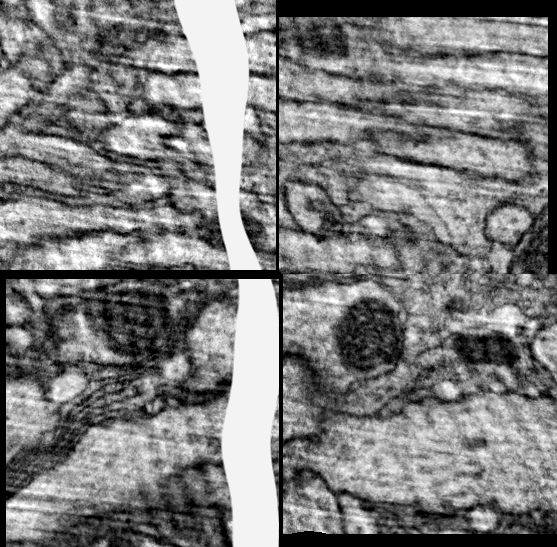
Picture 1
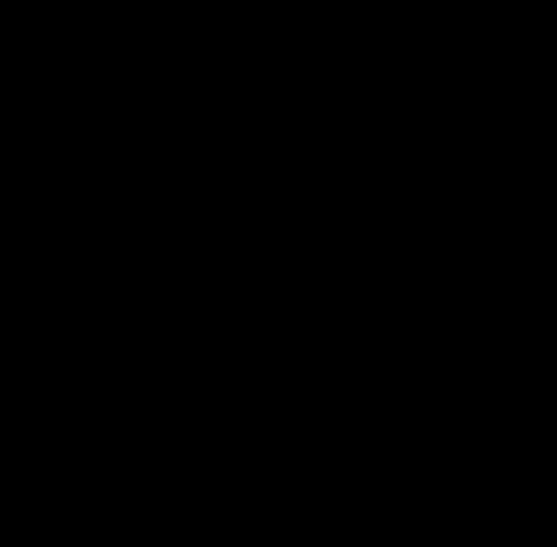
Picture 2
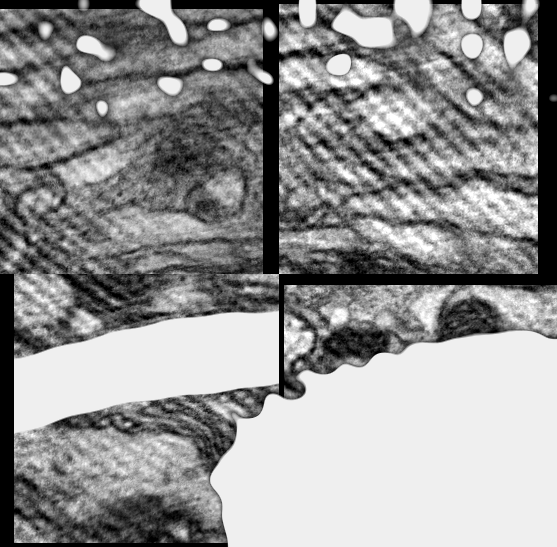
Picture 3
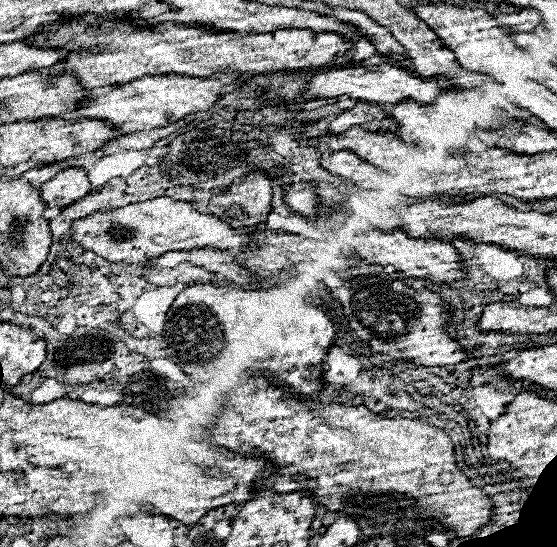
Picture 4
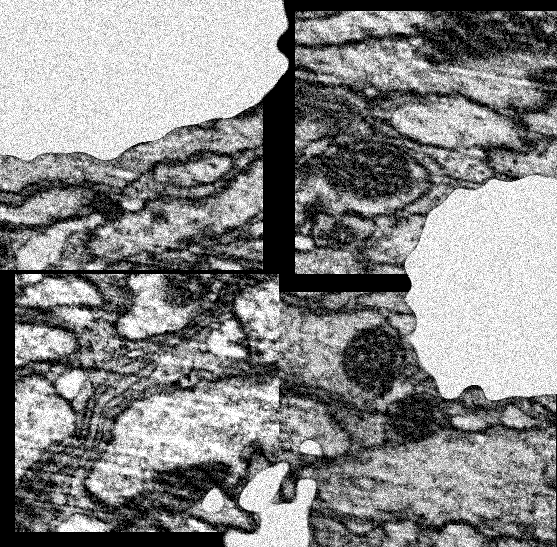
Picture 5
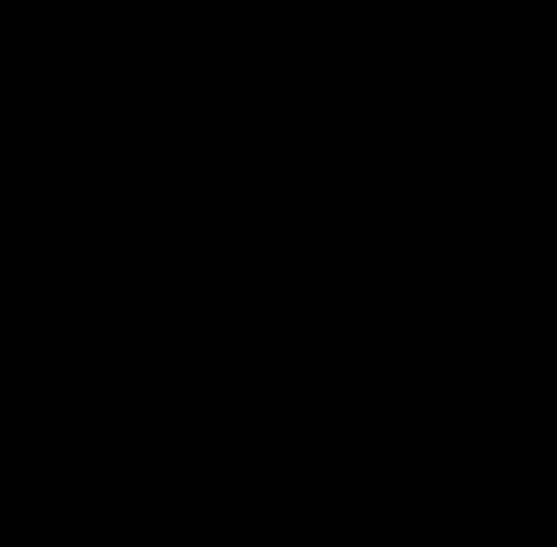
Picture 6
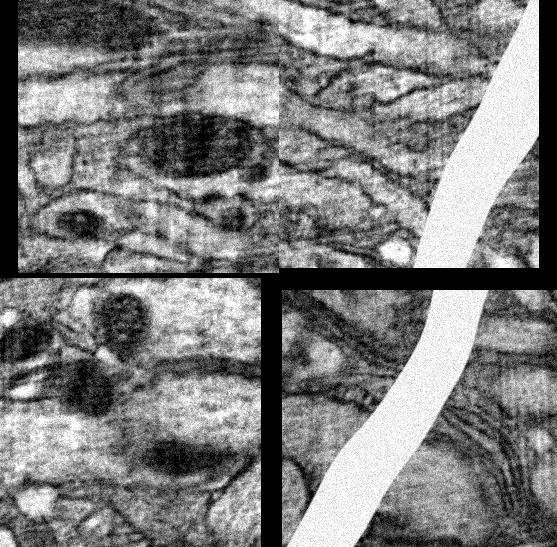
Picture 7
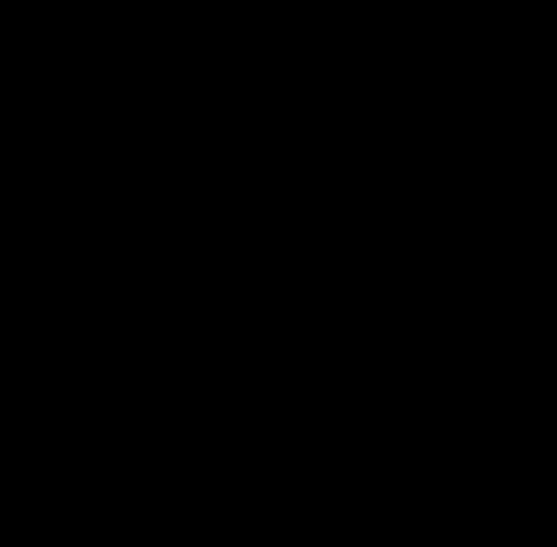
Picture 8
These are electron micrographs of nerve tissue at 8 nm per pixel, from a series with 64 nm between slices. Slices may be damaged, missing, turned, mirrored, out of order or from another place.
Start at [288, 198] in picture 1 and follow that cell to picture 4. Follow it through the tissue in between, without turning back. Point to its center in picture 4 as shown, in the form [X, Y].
[247, 203]

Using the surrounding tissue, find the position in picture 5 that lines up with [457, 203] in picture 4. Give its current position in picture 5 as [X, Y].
[75, 191]

